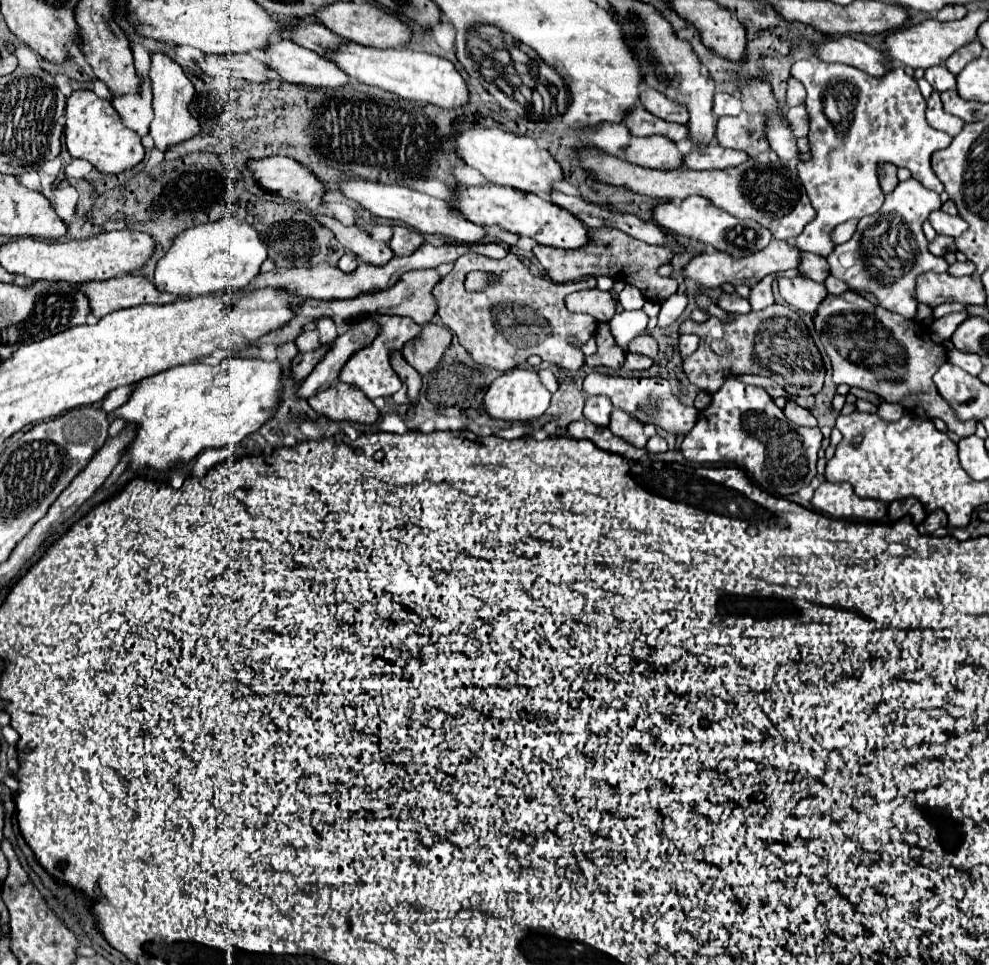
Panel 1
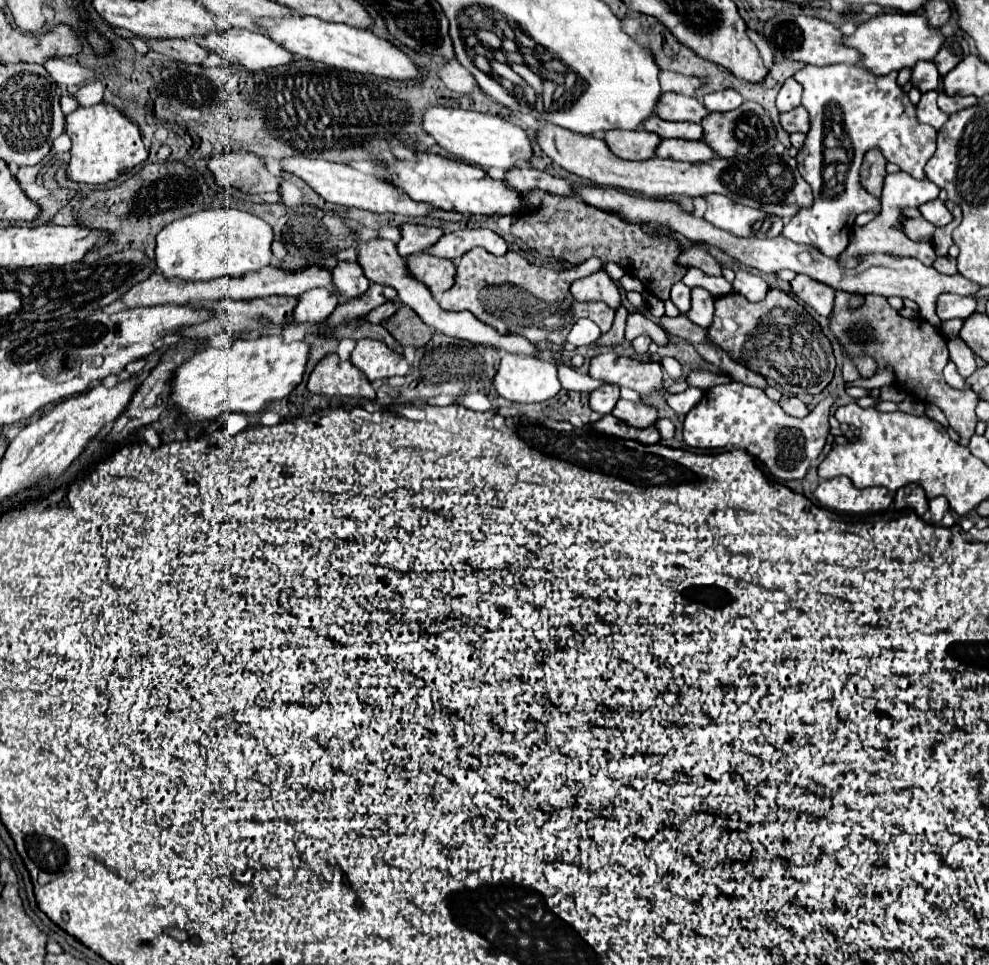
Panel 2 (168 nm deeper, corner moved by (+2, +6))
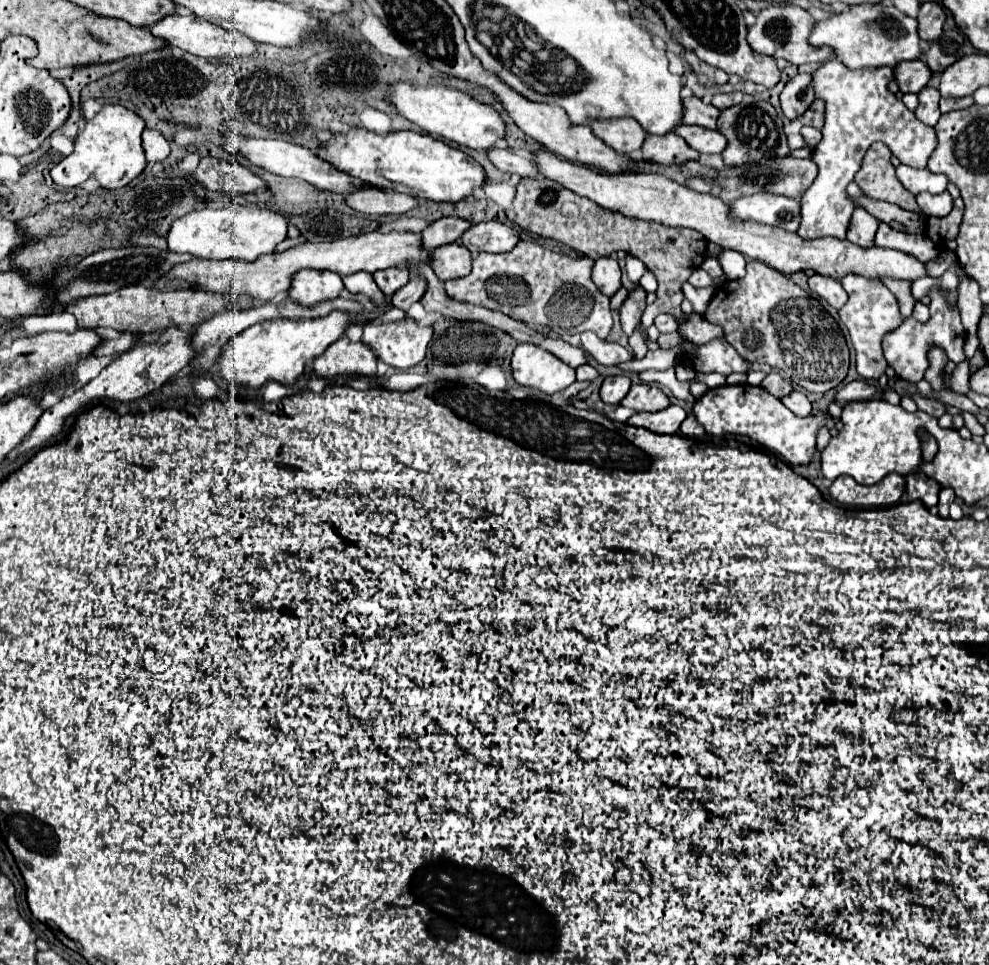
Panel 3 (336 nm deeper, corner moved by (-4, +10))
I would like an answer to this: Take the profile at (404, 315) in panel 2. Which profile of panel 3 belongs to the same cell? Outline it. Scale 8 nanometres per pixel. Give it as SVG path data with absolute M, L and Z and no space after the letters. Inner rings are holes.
M358 271L354 275L342 277L342 281L344 281L344 287L350 293L362 293L362 295L366 295L372 301L372 305L376 305L376 307L388 307L388 301L384 297L384 293L378 289L378 285L376 285L376 281L374 281L374 277L370 273L366 273L366 271L360 273Z

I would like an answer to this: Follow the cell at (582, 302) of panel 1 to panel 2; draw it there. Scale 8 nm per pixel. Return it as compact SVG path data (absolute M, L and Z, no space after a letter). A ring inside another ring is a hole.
M604 269L574 281L572 295L578 301L604 301L612 309L620 307L620 291Z

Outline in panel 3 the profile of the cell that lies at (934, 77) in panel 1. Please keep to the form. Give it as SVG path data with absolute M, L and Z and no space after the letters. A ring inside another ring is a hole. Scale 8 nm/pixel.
M922 59L898 63L896 67L896 81L900 85L902 93L920 93L932 77L930 67Z

